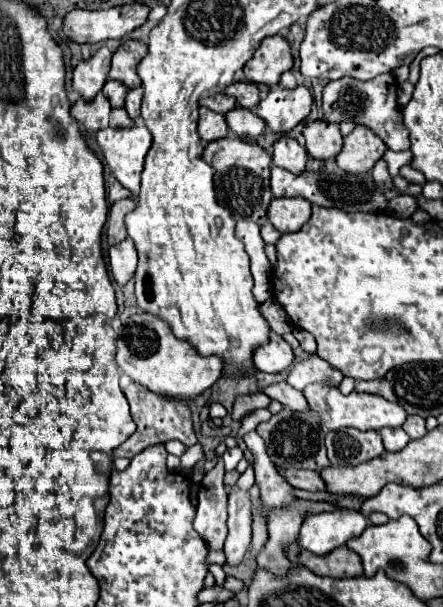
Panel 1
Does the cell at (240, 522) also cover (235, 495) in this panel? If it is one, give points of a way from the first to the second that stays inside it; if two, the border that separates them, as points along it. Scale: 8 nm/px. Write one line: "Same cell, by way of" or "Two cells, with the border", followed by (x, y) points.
Same cell, by way of (244, 511)

